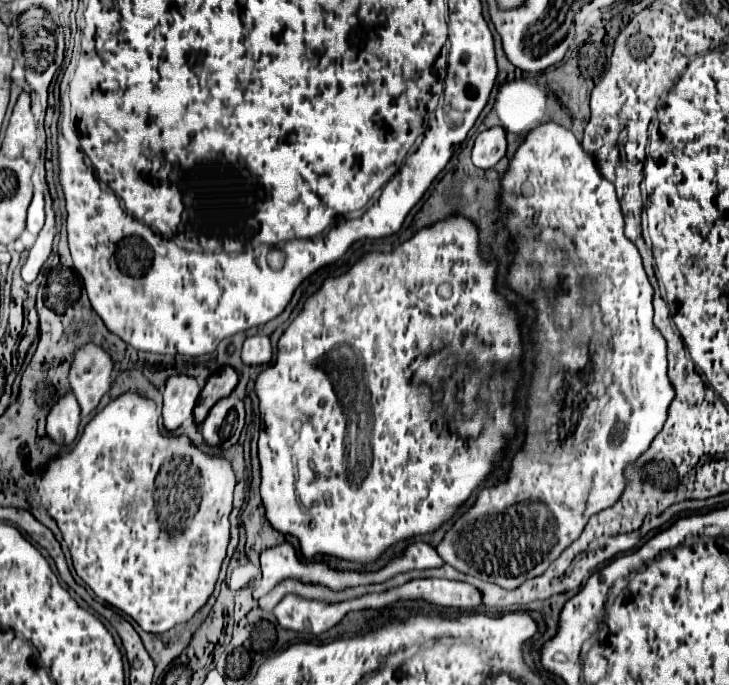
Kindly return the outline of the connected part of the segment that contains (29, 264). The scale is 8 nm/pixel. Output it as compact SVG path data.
M48 198L46 202L46 224L42 228L42 232L38 234L36 244L30 248L30 254L22 266L22 280L24 282L34 282L42 264L46 262L46 258L52 252L52 240L54 240L56 228L54 228L54 212L52 212L52 200Z

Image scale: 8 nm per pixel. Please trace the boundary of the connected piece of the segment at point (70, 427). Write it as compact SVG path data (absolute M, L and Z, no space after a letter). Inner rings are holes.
M64 392L48 412L46 432L56 444L70 444L80 426L80 406L72 392Z

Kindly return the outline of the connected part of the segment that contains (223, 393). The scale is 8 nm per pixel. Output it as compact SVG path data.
M222 366L216 374L212 374L206 380L206 386L200 392L200 398L196 402L194 408L194 420L196 424L202 424L202 420L206 418L206 412L210 412L210 408L220 400L230 396L230 392L236 388L238 384L238 374L232 366Z

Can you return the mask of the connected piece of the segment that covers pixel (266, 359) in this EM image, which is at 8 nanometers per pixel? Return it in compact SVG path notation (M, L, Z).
M250 336L242 348L242 360L248 366L270 364L272 360L272 344L268 336Z

